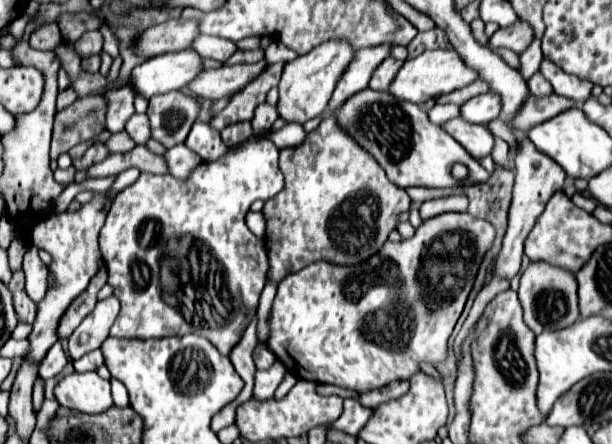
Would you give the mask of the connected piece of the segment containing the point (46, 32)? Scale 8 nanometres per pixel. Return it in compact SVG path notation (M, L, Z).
M55 23L44 24L33 32L29 44L37 50L54 50L54 46L61 41L60 30Z

